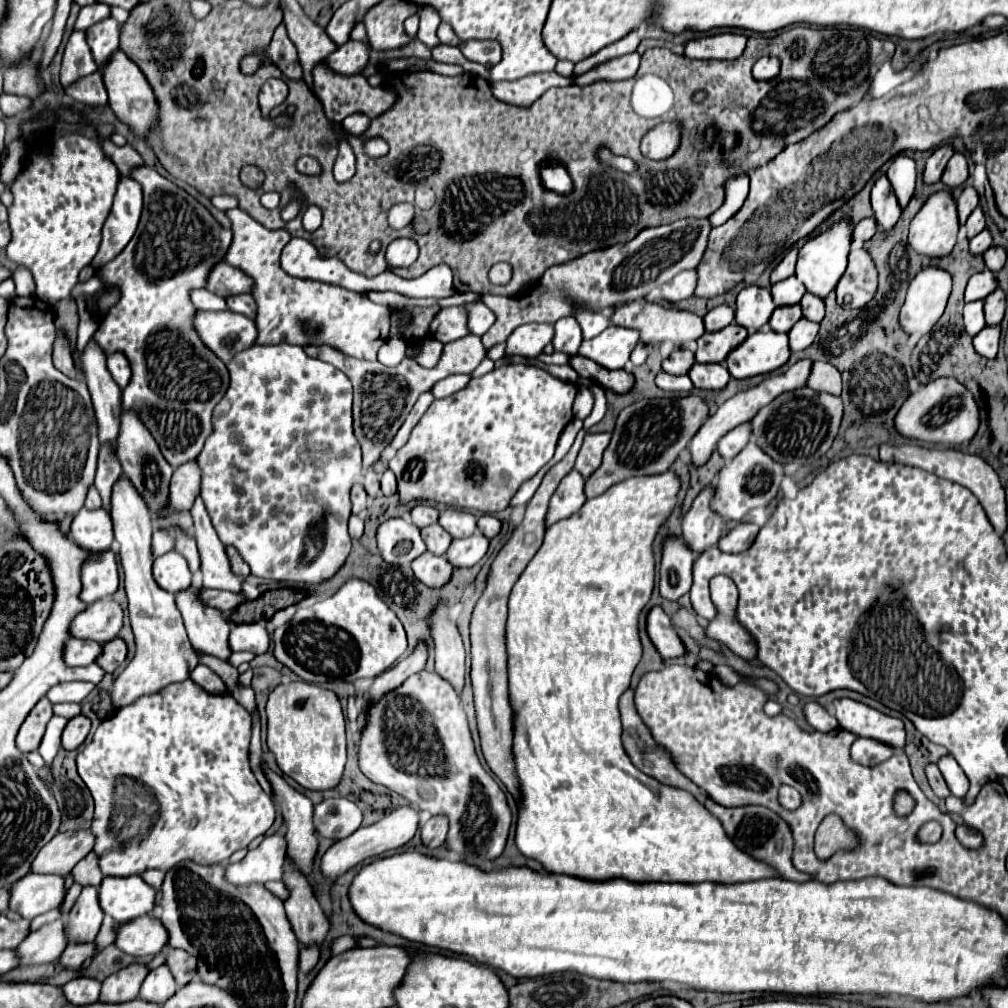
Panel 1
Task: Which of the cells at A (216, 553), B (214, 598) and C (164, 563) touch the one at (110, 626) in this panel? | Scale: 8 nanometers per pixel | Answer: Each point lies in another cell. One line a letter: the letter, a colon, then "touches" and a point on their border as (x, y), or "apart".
A: apart
B: apart
C: apart

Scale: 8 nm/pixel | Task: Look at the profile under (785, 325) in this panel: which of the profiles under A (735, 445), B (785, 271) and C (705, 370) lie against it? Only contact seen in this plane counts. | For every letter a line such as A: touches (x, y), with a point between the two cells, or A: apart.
A: apart
B: apart
C: apart

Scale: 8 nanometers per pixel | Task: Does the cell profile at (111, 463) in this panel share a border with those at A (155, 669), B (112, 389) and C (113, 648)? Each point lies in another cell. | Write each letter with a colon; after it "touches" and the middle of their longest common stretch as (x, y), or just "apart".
A: touches (111, 493)
B: touches (108, 447)
C: apart

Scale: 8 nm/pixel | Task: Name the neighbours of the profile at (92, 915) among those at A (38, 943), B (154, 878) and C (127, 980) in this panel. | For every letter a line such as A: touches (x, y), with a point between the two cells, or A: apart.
A: touches (65, 930)
B: apart
C: apart

